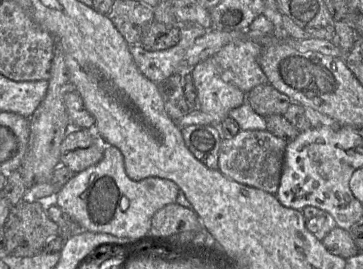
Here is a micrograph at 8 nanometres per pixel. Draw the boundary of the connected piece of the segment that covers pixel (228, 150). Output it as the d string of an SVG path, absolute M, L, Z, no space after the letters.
M240 130L235 136L224 138L219 150L219 171L228 178L276 195L281 179L287 142L268 130Z

